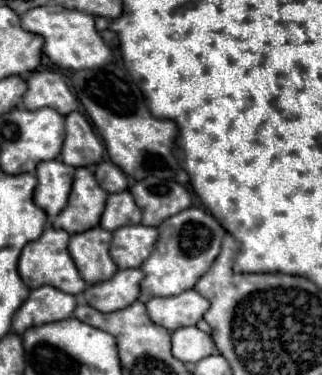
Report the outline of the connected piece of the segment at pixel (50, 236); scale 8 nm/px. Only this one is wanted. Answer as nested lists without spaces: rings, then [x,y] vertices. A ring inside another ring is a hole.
[[[49,227],[43,231],[43,235],[37,241],[31,241],[25,245],[25,249],[21,251],[21,257],[19,257],[19,275],[29,289],[39,289],[43,285],[51,285],[51,287],[55,287],[63,293],[69,293],[69,295],[83,293],[83,289],[87,285],[81,279],[69,251],[67,251],[67,243],[69,243],[69,235],[65,231]]]

